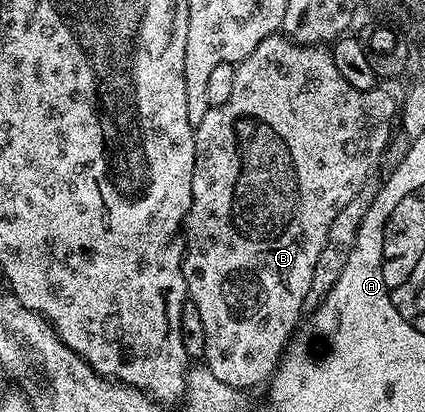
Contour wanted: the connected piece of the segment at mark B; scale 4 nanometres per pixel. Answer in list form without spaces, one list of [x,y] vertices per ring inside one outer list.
[[[282,34],[264,38],[264,42],[260,42],[252,54],[248,54],[248,58],[236,65],[234,73],[236,83],[232,85],[228,100],[215,108],[210,107],[194,130],[196,158],[192,174],[192,202],[184,225],[182,273],[189,303],[200,310],[200,322],[204,322],[204,367],[212,370],[220,382],[239,390],[249,390],[257,384],[265,385],[274,375],[287,344],[299,327],[298,319],[306,308],[308,286],[312,286],[312,270],[316,270],[316,258],[320,258],[320,250],[324,250],[328,226],[332,226],[336,214],[340,214],[340,210],[344,210],[344,206],[348,206],[348,202],[360,194],[366,181],[375,175],[374,167],[379,167],[384,150],[391,144],[400,104],[397,99],[394,101],[392,93],[385,92],[385,87],[379,86],[365,92],[356,90],[356,86],[348,86],[340,70],[336,70],[329,47],[295,44]]]

